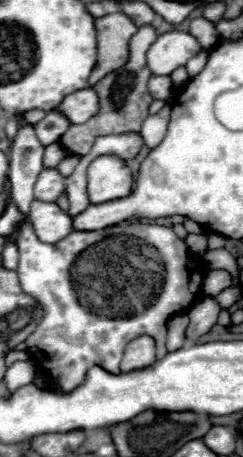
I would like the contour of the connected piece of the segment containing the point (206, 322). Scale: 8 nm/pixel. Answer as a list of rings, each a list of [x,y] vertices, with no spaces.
[[[204,296],[200,298],[190,310],[188,310],[188,316],[190,316],[190,326],[186,330],[186,340],[188,342],[198,342],[198,338],[202,334],[206,334],[214,324],[216,324],[216,318],[220,314],[220,306],[216,306],[216,300],[210,298],[210,296]]]

